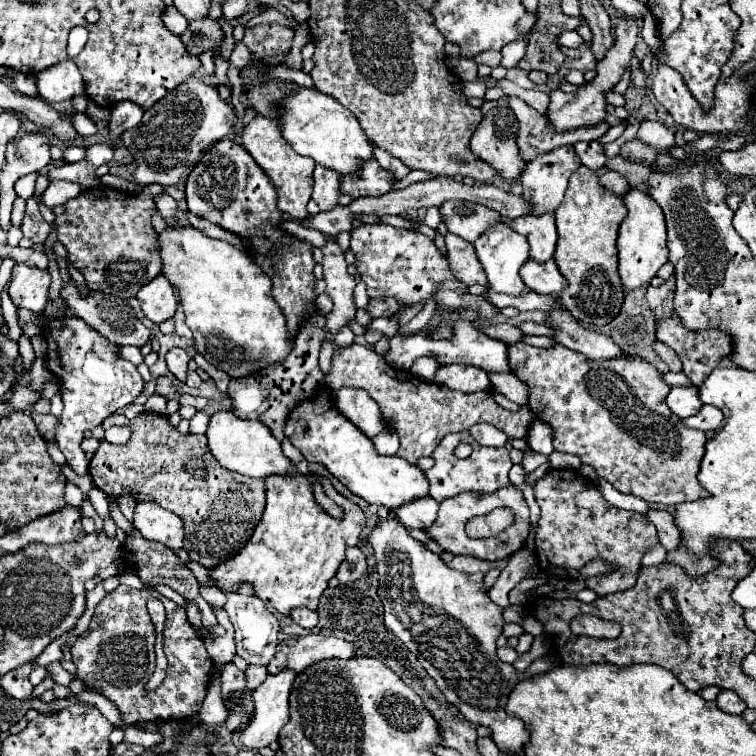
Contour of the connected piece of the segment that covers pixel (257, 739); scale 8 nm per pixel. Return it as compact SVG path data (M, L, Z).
M282 670L254 690L254 718L238 732L244 748L260 750L278 738L280 728L288 722L288 696L294 678L296 672Z

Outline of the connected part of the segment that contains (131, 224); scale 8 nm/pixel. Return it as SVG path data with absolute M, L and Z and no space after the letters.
M150 184L142 194L120 192L110 186L96 186L80 192L66 202L66 212L56 216L54 228L58 240L68 250L68 262L78 268L90 288L104 288L104 294L130 298L136 296L146 282L162 270L162 260L156 250L156 230L150 222L156 206L152 196L160 194L162 186Z

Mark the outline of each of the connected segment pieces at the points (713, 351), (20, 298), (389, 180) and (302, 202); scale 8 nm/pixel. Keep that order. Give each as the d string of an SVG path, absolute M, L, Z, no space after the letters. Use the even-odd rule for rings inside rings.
M670 314L670 316L662 316L656 320L656 338L666 342L668 346L672 346L676 350L676 354L680 356L686 376L690 378L690 382L694 386L700 386L704 382L704 378L720 364L722 358L730 356L730 334L726 334L724 330L686 330L686 326L682 326L682 320L678 318L678 314Z
M18 264L12 270L10 282L10 298L18 308L26 308L30 312L42 314L48 302L50 288L50 272L38 268L20 268Z
M376 160L366 162L362 166L362 174L342 174L340 176L340 192L356 198L362 196L372 196L378 198L380 194L386 194L394 190L392 186L396 184L396 178L390 170L384 170Z
M256 116L248 126L242 130L242 144L250 152L250 156L256 160L256 164L268 174L268 178L274 182L276 192L278 192L278 208L294 218L294 220L304 220L308 216L306 204L312 196L312 172L314 172L314 160L300 156L290 148L290 144L284 140L280 134L280 126L266 118L266 116Z

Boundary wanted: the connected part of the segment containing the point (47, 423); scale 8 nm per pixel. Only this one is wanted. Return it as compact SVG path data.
M36 412L32 414L32 418L34 418L38 430L40 430L44 436L54 438L54 430L56 430L56 426L58 426L58 418L54 418L52 414L36 414Z

